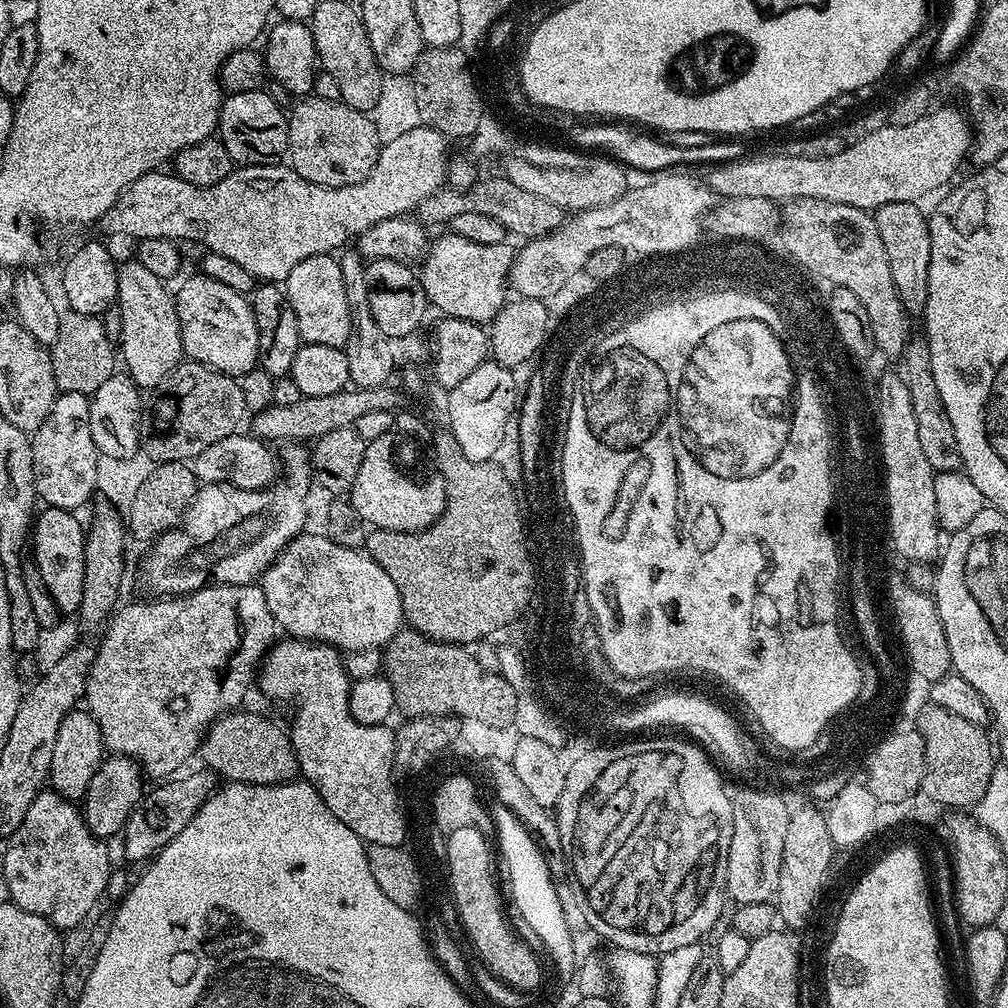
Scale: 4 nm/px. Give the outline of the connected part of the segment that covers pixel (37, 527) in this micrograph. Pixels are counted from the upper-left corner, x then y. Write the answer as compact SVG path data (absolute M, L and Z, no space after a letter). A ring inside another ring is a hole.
M45 507L35 517L30 529L30 554L46 581L46 590L54 598L61 613L79 613L82 606L82 578L84 577L85 525L75 511L66 508ZM44 511L44 513L42 513ZM33 554L33 556L32 556Z

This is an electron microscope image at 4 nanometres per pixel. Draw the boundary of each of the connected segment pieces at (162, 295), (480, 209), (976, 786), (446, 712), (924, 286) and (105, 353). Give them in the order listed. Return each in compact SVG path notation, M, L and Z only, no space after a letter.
M137 258L119 265L116 305L122 310L122 332L118 341L122 364L141 390L157 388L185 359L178 310L171 291L164 289L165 281L156 277Z
M507 178L500 180L477 179L476 185L463 192L457 188L443 187L430 198L422 201L418 209L418 220L425 226L431 224L447 225L458 214L487 214L490 218L502 222L506 230L513 236L535 238L555 232L566 219L564 209L554 206L547 198L538 198L538 194L530 194L529 190L522 190Z
M941 710L927 712L924 716L924 724L922 725L925 736L929 740L929 761L931 769L928 771L927 790L931 792L931 797L936 806L945 804L948 808L956 808L952 810L972 810L982 798L982 794L986 794L986 786L990 786L990 778L994 767L994 744L983 731L981 725L974 722L966 722L966 718L958 718L958 714L950 714L950 710Z
M405 627L383 649L383 671L394 686L396 702L411 709L415 717L462 716L464 720L490 724L504 723L511 701L511 687L504 676L488 673L480 664L472 664L473 653L459 644L440 644L415 629Z
M915 201L910 203L892 202L875 209L873 213L892 270L892 280L896 284L905 312L912 318L923 317L924 308L928 304L929 217L919 208L920 206Z
M65 311L60 317L58 342L50 346L50 351L54 378L58 381L60 392L77 392L91 397L92 393L98 390L98 386L102 386L102 382L113 376L118 368L117 349L114 347L114 341L107 337L99 316Z

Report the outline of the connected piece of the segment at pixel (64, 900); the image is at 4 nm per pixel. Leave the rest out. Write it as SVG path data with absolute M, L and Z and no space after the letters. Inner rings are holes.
M42 790L34 798L34 802L30 802L30 810L26 810L26 818L22 822L22 826L18 826L18 830L9 836L6 841L8 849L4 852L4 861L2 867L5 870L5 878L8 883L8 895L11 903L17 904L22 910L26 910L30 914L43 914L52 916L53 920L59 924L74 924L76 926L83 925L84 920L92 912L92 907L99 902L104 896L104 891L108 888L108 879L112 876L112 860L108 857L108 848L103 839L99 836L93 836L91 830L88 828L88 823L84 820L84 813L73 801L66 799L65 796L60 796L57 792L51 790Z

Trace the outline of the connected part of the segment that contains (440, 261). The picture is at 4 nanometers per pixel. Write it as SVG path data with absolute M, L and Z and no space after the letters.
M445 234L431 241L427 256L418 275L428 296L429 305L444 316L487 325L505 306L504 291L509 291L509 272L514 259L514 248L505 242L498 246L482 246L470 238Z

